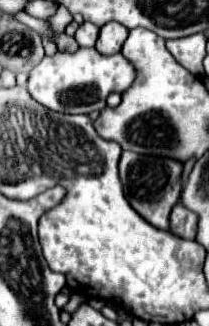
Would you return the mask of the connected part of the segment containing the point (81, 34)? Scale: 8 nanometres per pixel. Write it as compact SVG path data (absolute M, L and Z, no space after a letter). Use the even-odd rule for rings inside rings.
M83 22L75 32L75 40L79 42L79 46L95 46L97 36L99 36L99 26L91 22Z

